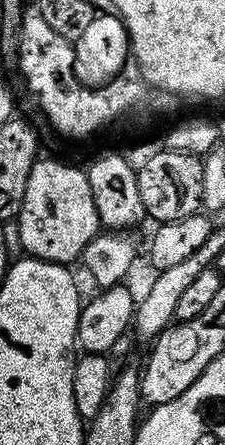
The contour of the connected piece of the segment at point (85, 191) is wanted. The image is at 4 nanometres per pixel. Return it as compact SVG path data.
M44 159L32 164L18 220L22 247L27 256L67 266L83 258L84 249L102 229L87 172L76 165L63 165L60 161Z

